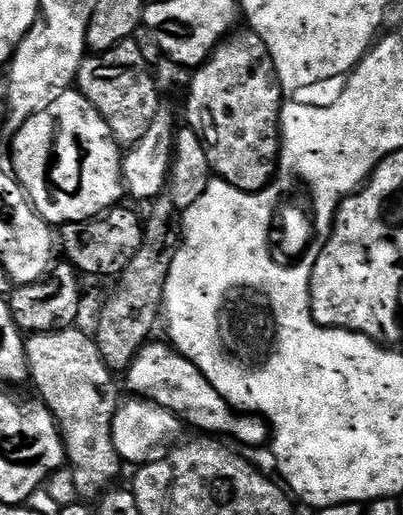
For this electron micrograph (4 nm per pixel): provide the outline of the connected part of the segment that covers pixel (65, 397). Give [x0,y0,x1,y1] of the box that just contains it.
[25,327,123,490]

